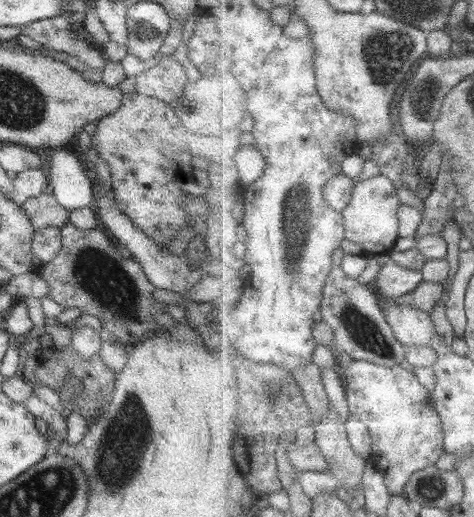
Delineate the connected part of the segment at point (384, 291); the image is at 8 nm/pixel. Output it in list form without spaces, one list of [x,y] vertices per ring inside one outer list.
[[[386,257],[377,285],[384,299],[399,299],[414,293],[426,282],[424,270],[407,269],[392,257]]]

